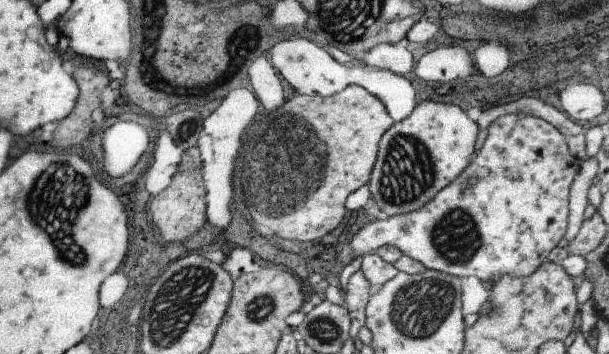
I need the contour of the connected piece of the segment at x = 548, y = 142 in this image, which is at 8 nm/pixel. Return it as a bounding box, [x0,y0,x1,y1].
[350,115,582,282]

